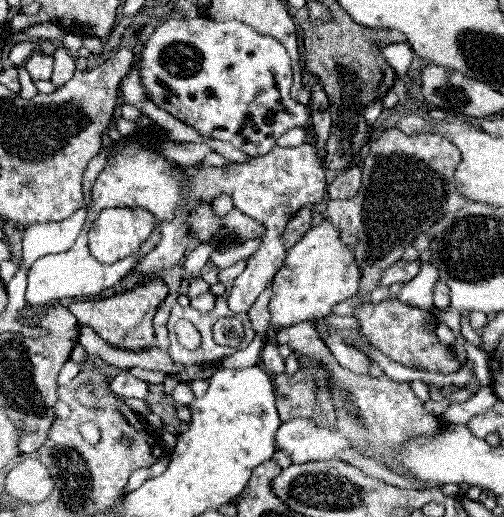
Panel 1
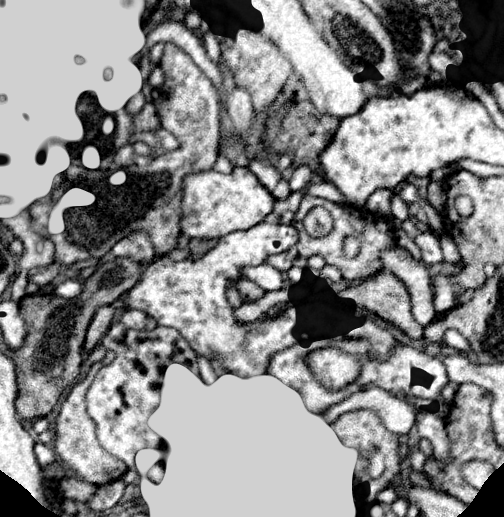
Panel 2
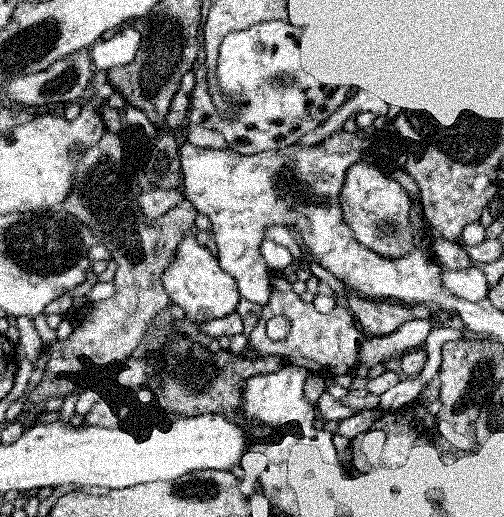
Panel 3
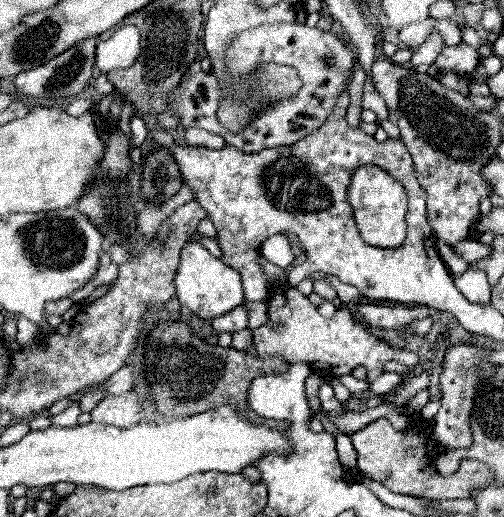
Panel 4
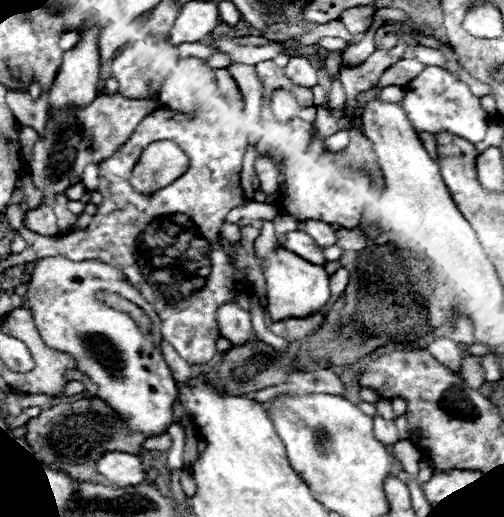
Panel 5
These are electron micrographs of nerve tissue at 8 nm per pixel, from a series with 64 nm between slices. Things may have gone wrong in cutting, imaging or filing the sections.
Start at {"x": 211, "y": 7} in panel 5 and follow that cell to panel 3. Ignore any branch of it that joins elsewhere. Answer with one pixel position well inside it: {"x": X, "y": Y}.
{"x": 471, "y": 284}

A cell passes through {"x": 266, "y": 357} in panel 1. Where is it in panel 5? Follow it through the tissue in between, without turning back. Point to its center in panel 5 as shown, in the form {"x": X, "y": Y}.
{"x": 324, "y": 234}

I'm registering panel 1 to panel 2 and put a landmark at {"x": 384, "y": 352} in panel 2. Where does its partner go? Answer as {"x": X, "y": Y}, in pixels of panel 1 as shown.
{"x": 89, "y": 276}

